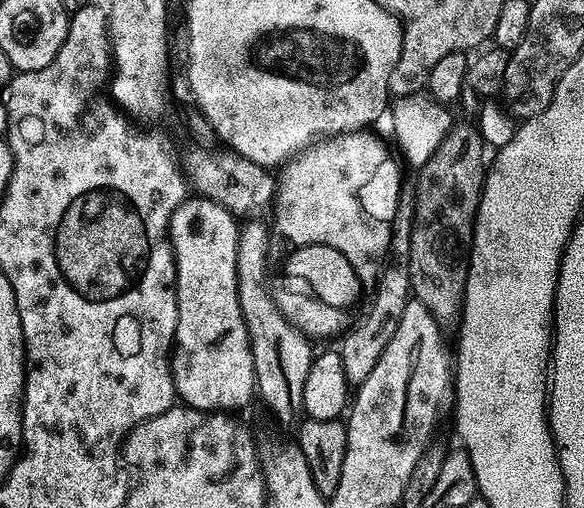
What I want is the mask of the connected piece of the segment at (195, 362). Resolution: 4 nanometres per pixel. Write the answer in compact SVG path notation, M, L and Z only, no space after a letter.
M202 197L184 198L179 208L171 215L169 238L171 250L175 257L175 300L177 301L177 329L175 330L175 341L171 352L171 376L175 382L176 396L186 406L195 407L198 411L218 411L220 413L238 412L238 407L243 407L256 394L255 366L253 365L253 353L249 333L245 325L245 317L241 313L241 305L237 301L237 237L239 236L240 224L236 216L226 211L221 205L217 205L212 199Z

